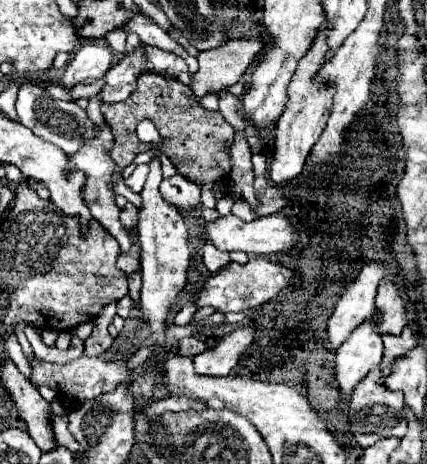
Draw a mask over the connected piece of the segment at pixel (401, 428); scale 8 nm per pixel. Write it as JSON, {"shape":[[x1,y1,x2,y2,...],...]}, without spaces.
{"shape":[[373,367,373,371,369,371,369,375,365,379,359,381,359,385,353,391,353,399,351,399,351,409,349,409,349,421,351,421,351,433,355,437,355,441,361,447,369,447,379,439,385,437,403,437,407,431,407,417,405,417,405,401,401,391,389,391,383,383,381,383,381,369]]}

